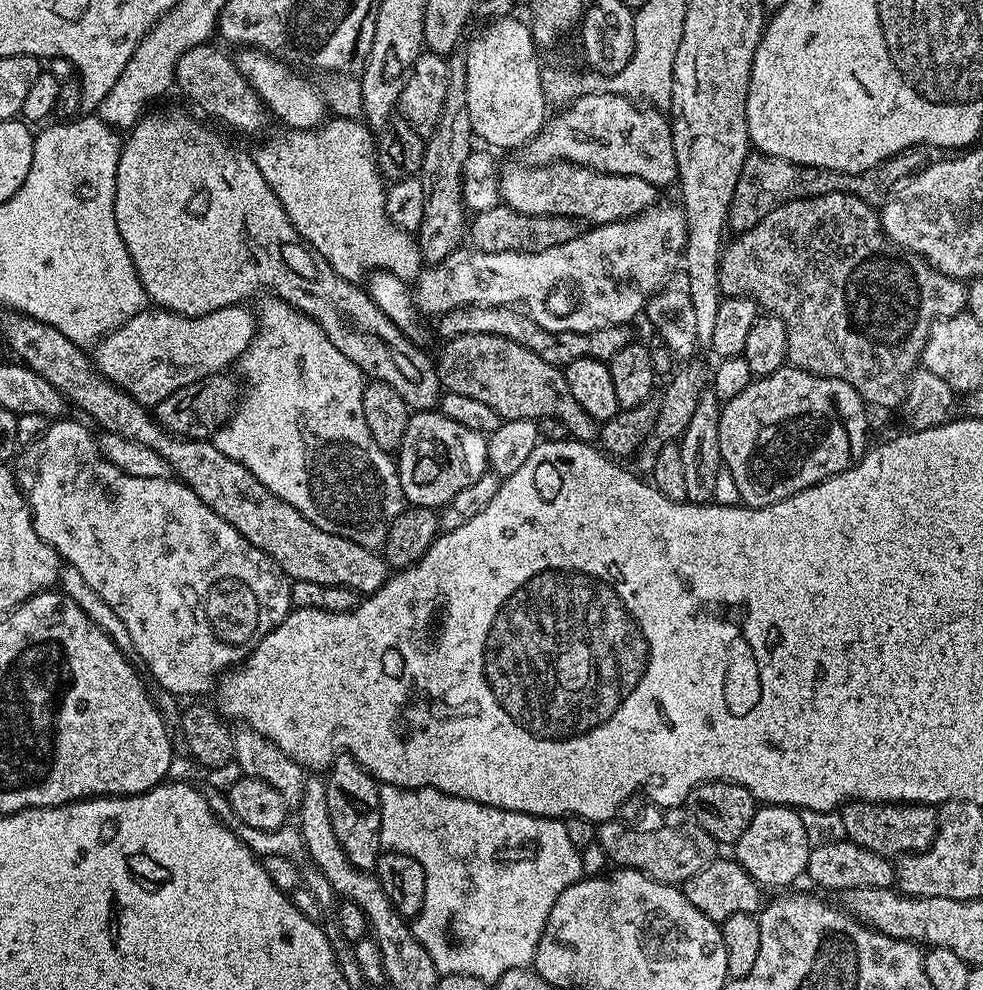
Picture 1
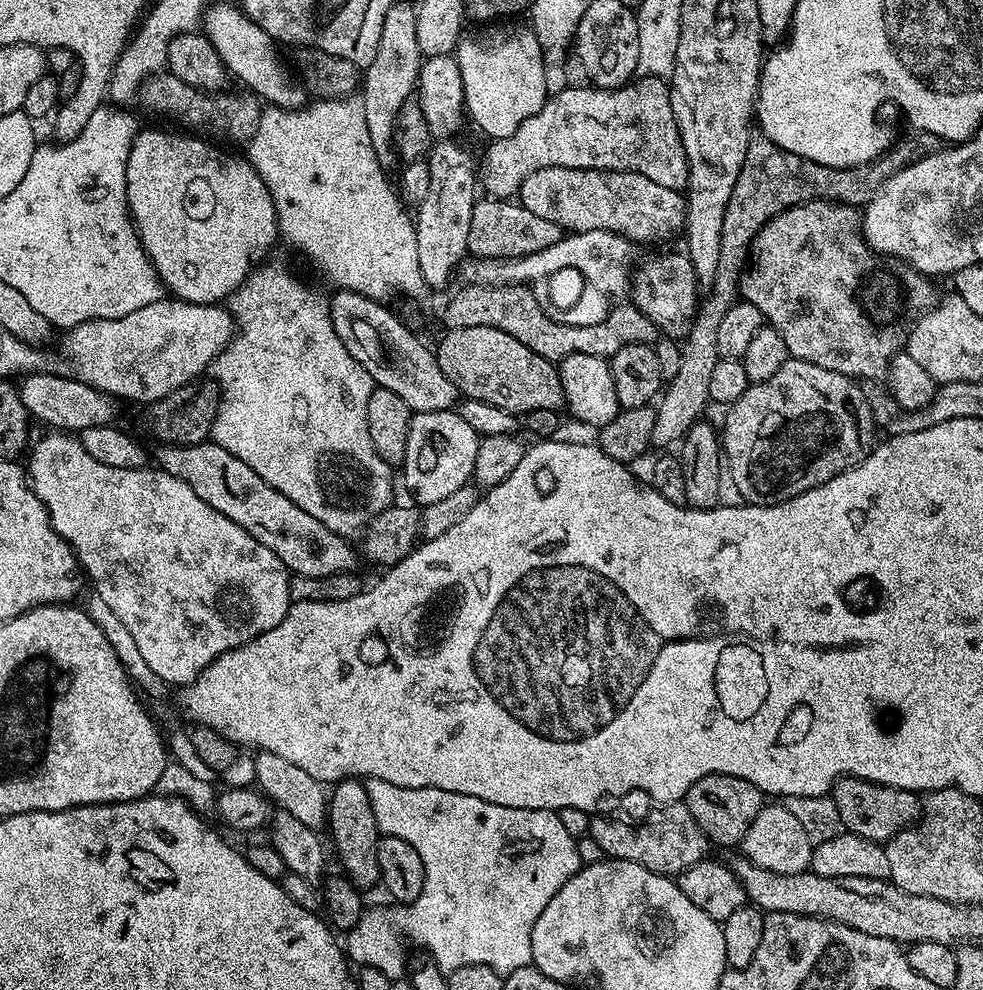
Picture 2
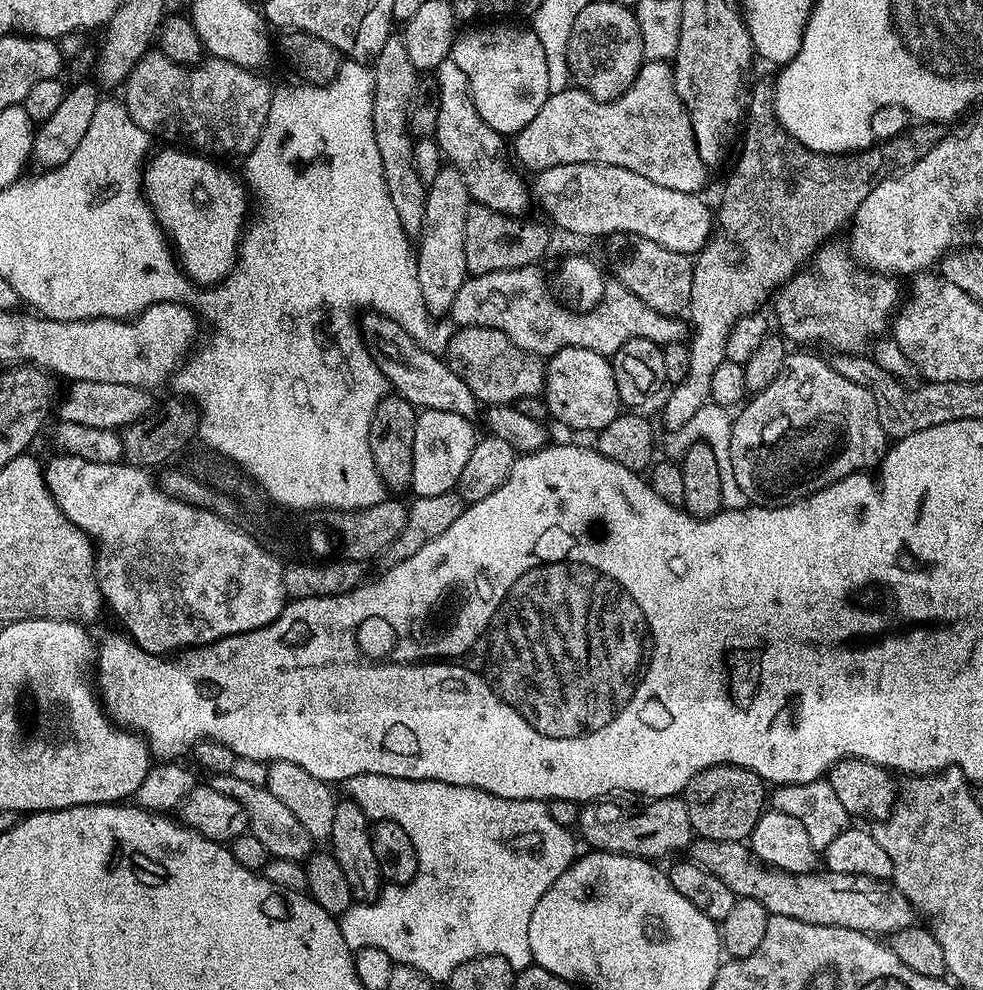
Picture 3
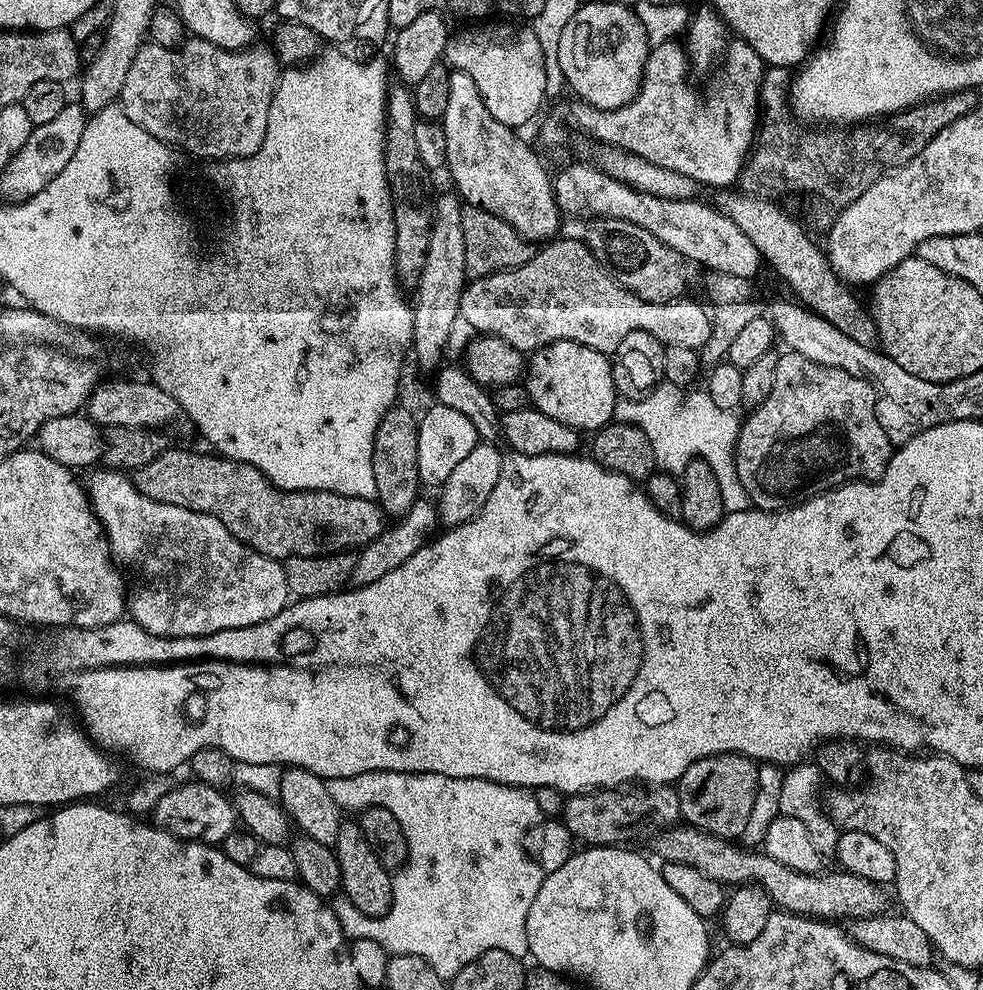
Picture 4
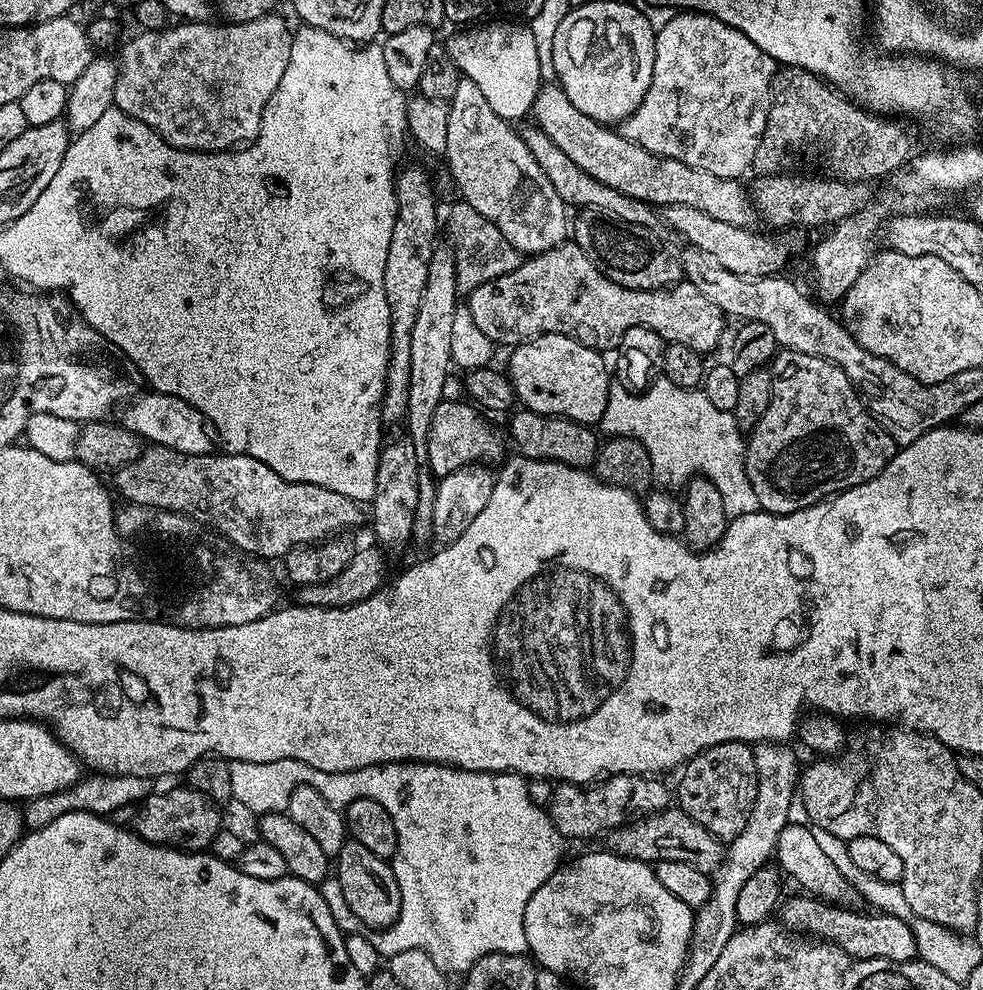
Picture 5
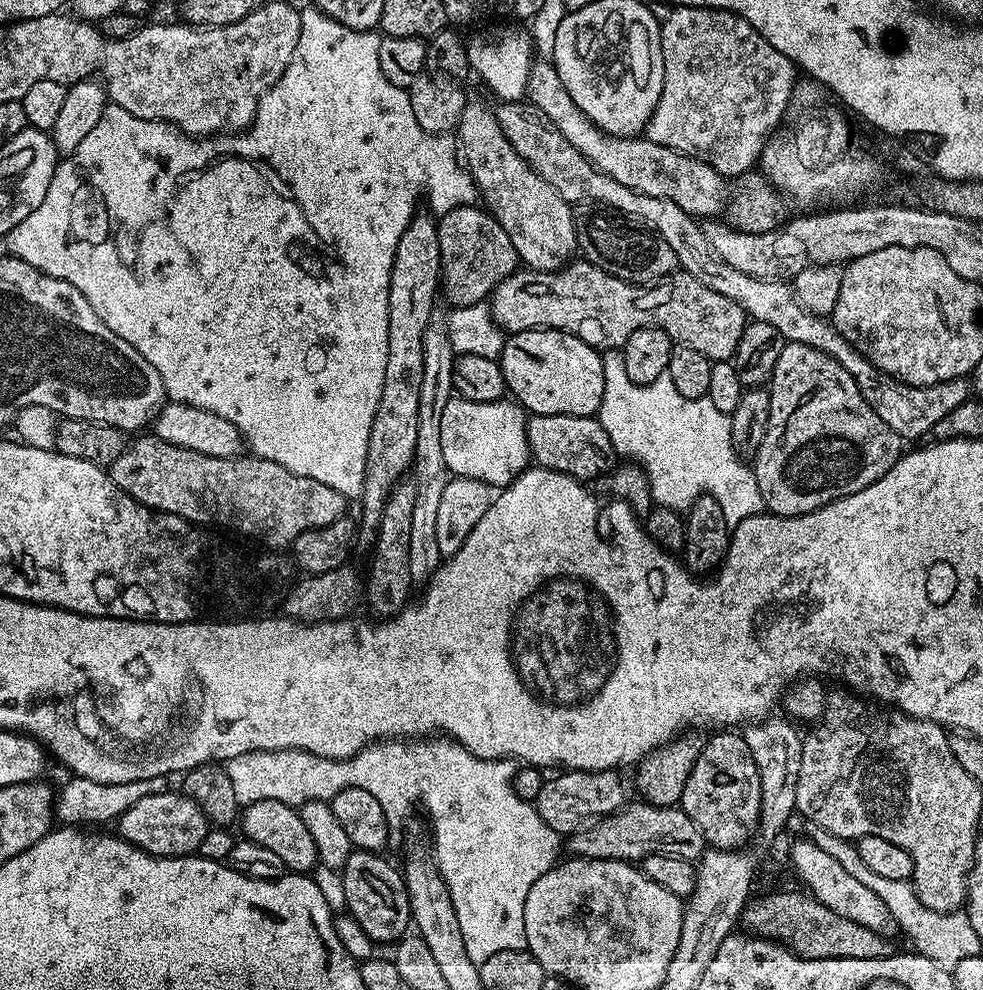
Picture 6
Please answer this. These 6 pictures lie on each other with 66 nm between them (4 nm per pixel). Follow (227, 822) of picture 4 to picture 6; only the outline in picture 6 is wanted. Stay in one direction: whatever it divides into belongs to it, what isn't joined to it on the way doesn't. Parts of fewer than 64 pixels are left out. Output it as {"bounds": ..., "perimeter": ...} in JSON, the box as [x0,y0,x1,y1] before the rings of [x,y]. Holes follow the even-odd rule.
{"bounds":[118,790,210,856],"perimeter":[[[165,790],[151,792],[146,798],[138,798],[126,814],[118,819],[118,835],[126,842],[138,846],[143,852],[152,856],[191,856],[196,854],[210,825],[206,814],[183,791]]]}

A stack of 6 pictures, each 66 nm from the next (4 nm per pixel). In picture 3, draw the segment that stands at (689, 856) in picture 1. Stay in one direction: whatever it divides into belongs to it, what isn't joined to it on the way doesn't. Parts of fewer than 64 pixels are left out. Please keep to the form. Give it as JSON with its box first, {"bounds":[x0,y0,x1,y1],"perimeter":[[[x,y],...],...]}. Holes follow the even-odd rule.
{"bounds":[578,795,694,862],"perimeter":[[[679,795],[677,796],[661,796],[659,798],[652,798],[647,801],[648,804],[645,806],[645,808],[640,808],[637,810],[637,812],[627,812],[624,808],[619,808],[616,804],[611,804],[613,801],[608,798],[601,798],[595,802],[588,802],[583,805],[580,809],[580,823],[578,825],[578,836],[581,841],[584,840],[589,845],[587,846],[589,849],[595,850],[597,852],[609,852],[610,854],[622,854],[623,856],[637,856],[638,858],[642,858],[643,860],[650,860],[653,862],[660,862],[660,859],[663,858],[663,856],[672,856],[675,857],[677,854],[675,852],[680,852],[689,847],[691,845],[693,839],[694,839],[694,833],[692,830],[692,823],[690,822],[690,814],[686,810],[686,806],[684,805],[683,799]]]}

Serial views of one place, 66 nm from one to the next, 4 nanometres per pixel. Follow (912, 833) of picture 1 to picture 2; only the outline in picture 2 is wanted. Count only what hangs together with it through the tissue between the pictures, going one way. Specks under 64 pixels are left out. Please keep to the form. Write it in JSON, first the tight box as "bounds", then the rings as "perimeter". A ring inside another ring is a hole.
{"bounds":[830,776,922,842],"perimeter":[[[843,776],[837,780],[830,797],[837,804],[838,814],[847,831],[877,842],[887,842],[904,828],[915,824],[922,811],[922,800],[917,793],[859,780],[853,776]]]}

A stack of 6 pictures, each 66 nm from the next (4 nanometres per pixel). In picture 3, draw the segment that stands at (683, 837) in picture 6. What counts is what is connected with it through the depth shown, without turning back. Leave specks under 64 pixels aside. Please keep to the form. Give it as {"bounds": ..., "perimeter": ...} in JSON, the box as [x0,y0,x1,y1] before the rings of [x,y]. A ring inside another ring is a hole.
{"bounds":[690,839,918,934],"perimeter":[[[693,839],[690,859],[692,863],[700,864],[707,872],[714,874],[714,878],[718,878],[718,882],[722,882],[722,886],[729,888],[736,897],[754,898],[754,902],[762,902],[769,916],[798,918],[798,922],[838,926],[869,934],[891,934],[903,928],[911,928],[915,921],[912,919],[918,916],[912,903],[897,890],[895,884],[887,880],[827,870],[778,870],[762,862],[743,840]]]}

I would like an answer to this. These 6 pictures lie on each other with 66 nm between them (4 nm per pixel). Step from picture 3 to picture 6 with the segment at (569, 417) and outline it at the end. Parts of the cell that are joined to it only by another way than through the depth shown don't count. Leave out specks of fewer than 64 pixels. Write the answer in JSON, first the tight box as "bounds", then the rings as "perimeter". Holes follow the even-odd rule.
{"bounds":[498,328,603,416],"perimeter":[[[553,328],[514,332],[505,339],[498,359],[504,375],[504,387],[515,397],[521,409],[537,416],[596,416],[599,413],[603,390],[603,355],[577,336]]]}

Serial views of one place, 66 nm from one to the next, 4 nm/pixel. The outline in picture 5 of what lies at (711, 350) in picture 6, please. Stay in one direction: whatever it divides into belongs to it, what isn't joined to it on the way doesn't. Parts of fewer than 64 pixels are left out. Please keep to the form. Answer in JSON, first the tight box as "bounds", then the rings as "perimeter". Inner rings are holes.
{"bounds":[466,242,726,354],"perimeter":[[[575,242],[559,244],[545,252],[529,255],[518,270],[486,282],[467,293],[466,307],[474,322],[493,342],[515,346],[533,340],[542,332],[566,334],[587,348],[615,350],[622,334],[634,326],[654,330],[668,344],[690,346],[690,350],[709,354],[724,336],[726,317],[721,308],[698,286],[677,282],[663,290],[643,292],[627,288],[602,274]]]}

